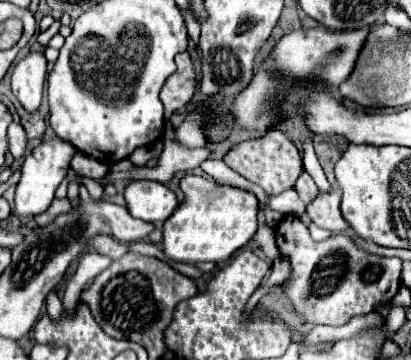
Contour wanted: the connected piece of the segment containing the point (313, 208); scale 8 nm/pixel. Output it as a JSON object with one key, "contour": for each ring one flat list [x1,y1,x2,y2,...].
{"contour":[[333,189,329,193,321,193,313,203,309,203,307,213,315,225,329,229,333,233,343,233,349,229,349,225,341,217,339,203,341,203,341,193]]}

